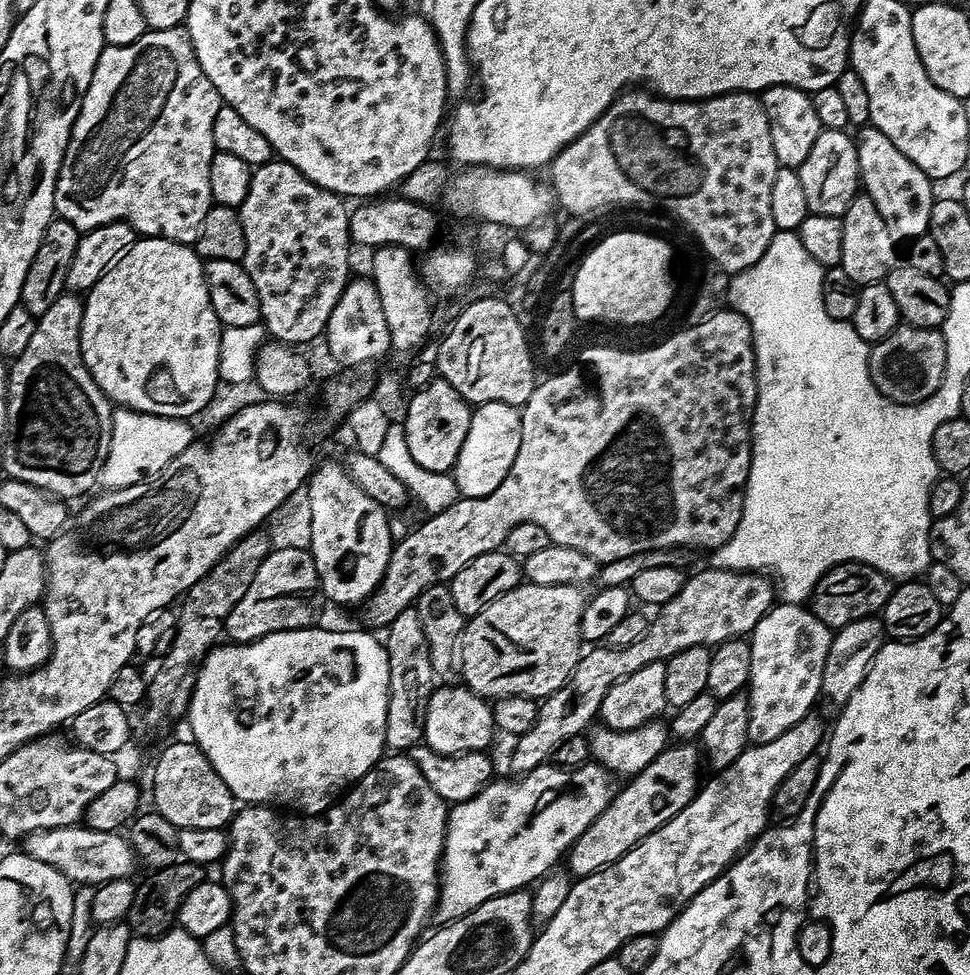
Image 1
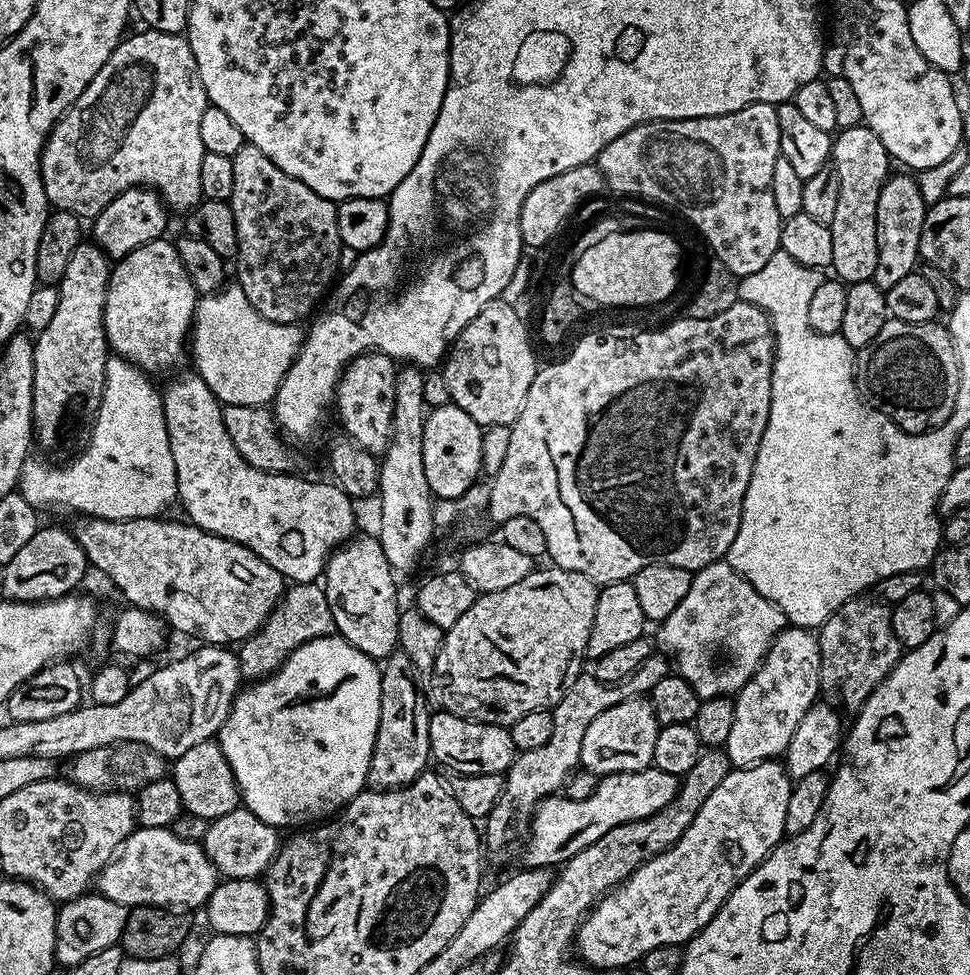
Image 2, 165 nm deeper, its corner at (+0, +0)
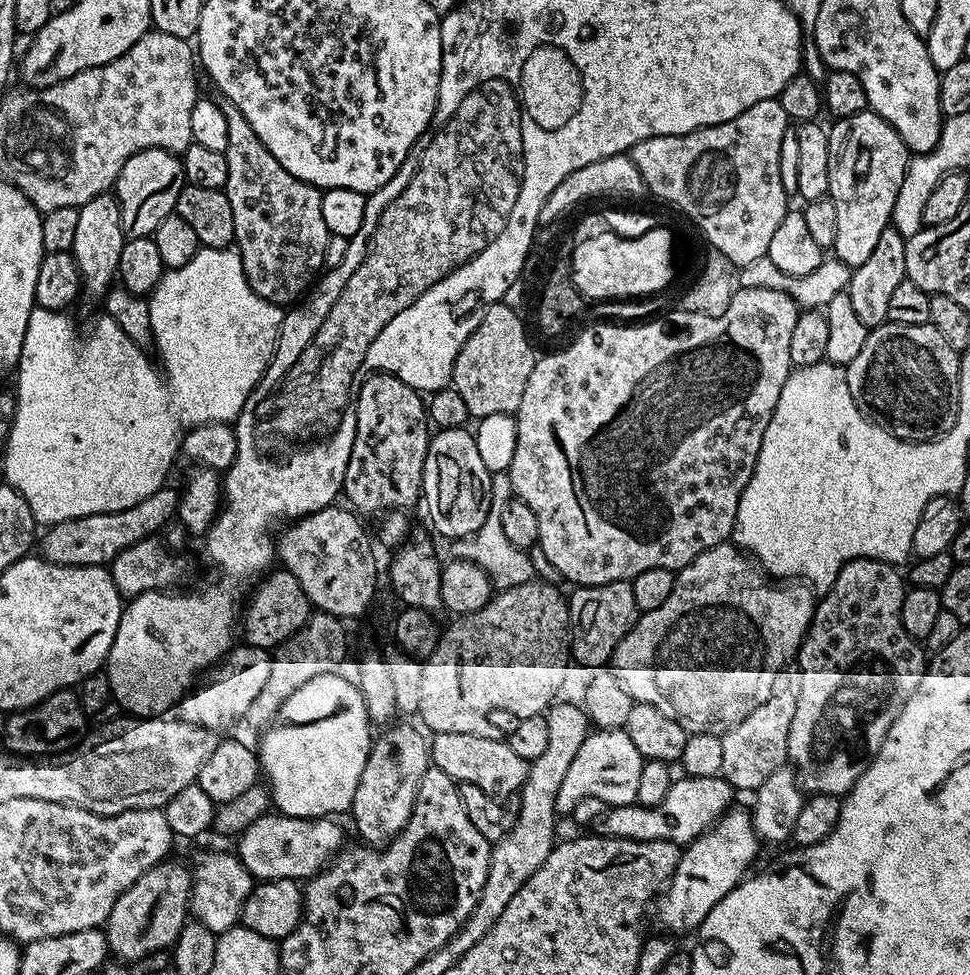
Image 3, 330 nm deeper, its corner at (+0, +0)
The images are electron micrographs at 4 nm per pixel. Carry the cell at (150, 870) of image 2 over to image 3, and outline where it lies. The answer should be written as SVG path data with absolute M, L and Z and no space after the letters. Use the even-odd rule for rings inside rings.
M231 851L228 852L204 852L197 858L196 868L191 869L192 896L188 900L191 919L202 922L210 931L217 934L222 934L240 924L242 906L246 906L246 898L250 898L254 887L254 877L246 870L246 866L242 866L240 857Z

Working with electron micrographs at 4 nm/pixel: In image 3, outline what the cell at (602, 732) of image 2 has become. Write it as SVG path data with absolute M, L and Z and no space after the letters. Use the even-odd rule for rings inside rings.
M623 728L589 731L582 746L578 746L574 762L570 762L566 779L562 781L562 790L558 790L557 813L571 814L582 798L602 798L602 802L610 806L635 804L644 761L644 755L638 746L634 746L634 742L630 742L630 734Z

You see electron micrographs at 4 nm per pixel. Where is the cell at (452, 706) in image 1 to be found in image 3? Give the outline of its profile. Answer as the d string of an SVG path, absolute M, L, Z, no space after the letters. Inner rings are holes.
M437 732L430 740L430 760L460 784L482 786L488 796L508 798L519 793L528 773L529 761L518 758L510 750L507 739L478 738L478 734L446 734Z

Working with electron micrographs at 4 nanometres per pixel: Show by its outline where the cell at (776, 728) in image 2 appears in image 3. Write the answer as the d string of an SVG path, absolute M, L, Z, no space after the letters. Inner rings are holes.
M799 667L783 668L782 671L776 673L766 702L762 702L762 706L758 706L758 710L754 710L750 714L750 718L742 718L742 722L738 722L738 726L734 726L729 732L724 733L722 737L722 775L732 785L733 789L750 788L750 790L757 790L762 787L770 774L786 764L790 722L794 719L795 708L798 707L798 694L802 694L802 674Z

